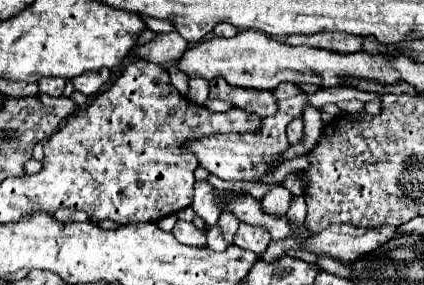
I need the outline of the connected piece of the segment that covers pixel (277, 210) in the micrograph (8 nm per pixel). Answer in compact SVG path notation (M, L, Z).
M275 186L271 188L261 200L261 210L265 214L277 214L277 216L283 216L289 208L289 202L291 202L291 196L289 196L289 190L283 188L283 186Z

